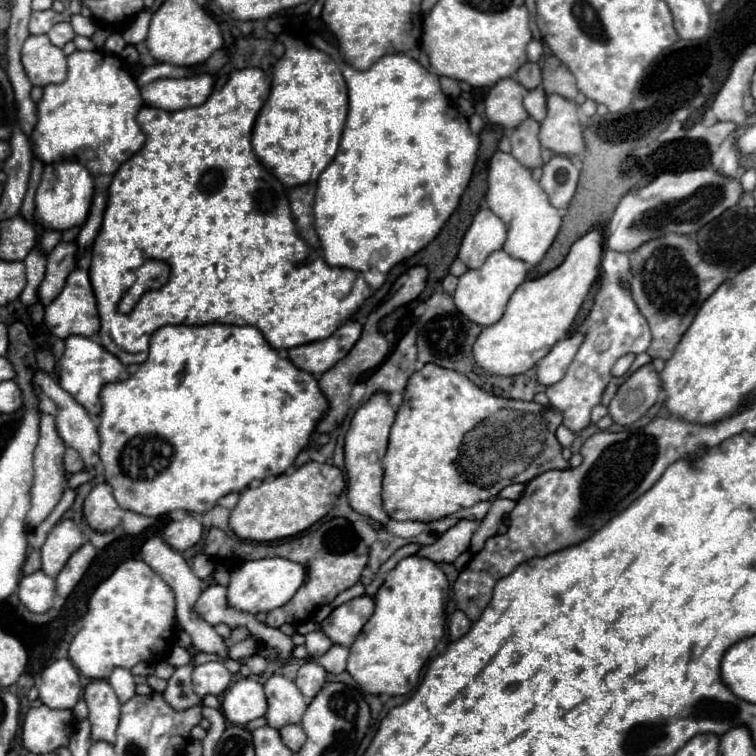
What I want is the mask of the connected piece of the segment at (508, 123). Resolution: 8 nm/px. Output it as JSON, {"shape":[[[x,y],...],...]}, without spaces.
{"shape":[[[501,79],[491,87],[485,97],[485,115],[491,123],[501,125],[505,131],[517,127],[523,119],[527,119],[527,109],[523,105],[527,89],[515,79]]]}

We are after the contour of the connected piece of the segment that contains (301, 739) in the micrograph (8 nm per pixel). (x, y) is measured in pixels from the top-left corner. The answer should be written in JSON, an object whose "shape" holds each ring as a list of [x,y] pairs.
{"shape":[[[287,725],[287,727],[283,727],[279,733],[281,733],[283,743],[285,743],[293,753],[297,753],[299,747],[305,743],[305,731],[301,729],[301,725]]]}

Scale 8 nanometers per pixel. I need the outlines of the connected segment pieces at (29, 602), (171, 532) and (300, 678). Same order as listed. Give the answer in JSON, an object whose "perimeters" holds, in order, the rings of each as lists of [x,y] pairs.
{"perimeters":[[[[43,571],[25,575],[19,583],[19,599],[33,613],[45,613],[51,609],[55,599],[55,579],[47,577]]],[[[187,515],[179,521],[169,521],[165,531],[163,531],[163,541],[177,549],[177,551],[185,551],[189,547],[193,547],[203,535],[203,527],[201,523],[193,517],[193,515]]],[[[305,661],[295,677],[295,685],[307,699],[313,699],[323,689],[325,681],[327,681],[327,671],[313,661]]]]}

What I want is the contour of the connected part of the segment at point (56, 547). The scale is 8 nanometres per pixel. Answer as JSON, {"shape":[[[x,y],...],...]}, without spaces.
{"shape":[[[61,519],[49,533],[45,545],[41,547],[43,571],[57,577],[67,559],[85,543],[81,529],[71,519]]]}

